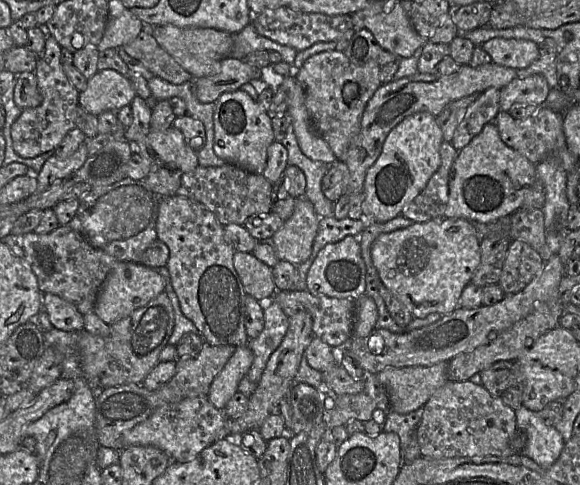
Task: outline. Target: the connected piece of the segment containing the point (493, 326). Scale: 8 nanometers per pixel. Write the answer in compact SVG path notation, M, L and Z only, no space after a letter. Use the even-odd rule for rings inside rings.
M553 255L523 290L516 294L505 294L504 298L494 305L471 309L458 306L453 312L442 315L436 322L402 334L375 328L365 337L351 337L336 347L342 347L345 355L351 356L365 371L372 374L378 374L390 367L431 366L450 361L461 353L471 352L488 344L530 314L535 303L546 302L555 297L564 275L564 264L558 255Z

